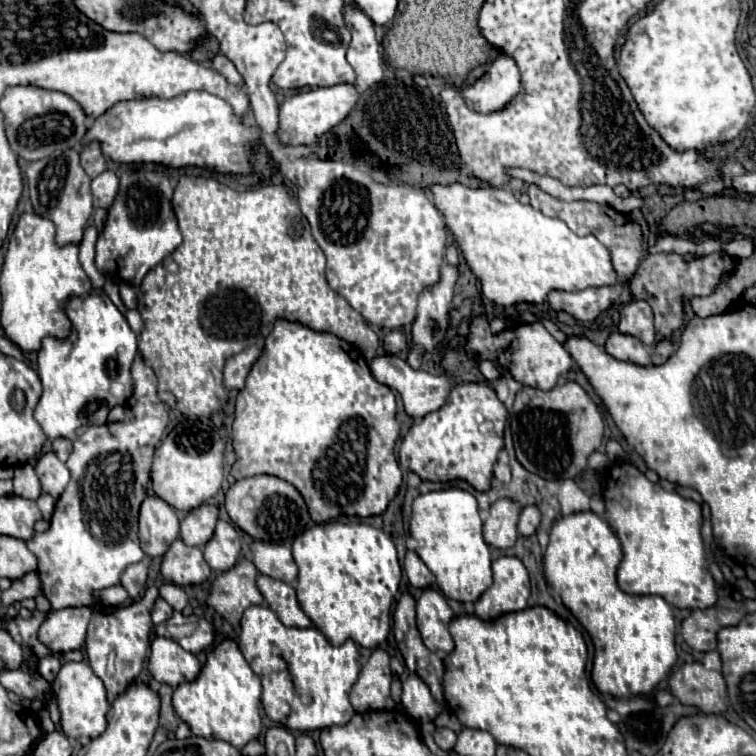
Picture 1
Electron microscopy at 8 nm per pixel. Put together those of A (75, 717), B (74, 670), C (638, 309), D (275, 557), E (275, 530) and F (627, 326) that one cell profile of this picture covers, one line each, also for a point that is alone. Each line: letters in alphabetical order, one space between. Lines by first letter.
A B
C F
D
E

